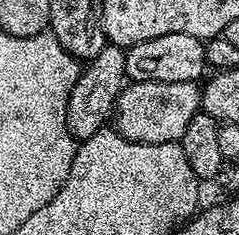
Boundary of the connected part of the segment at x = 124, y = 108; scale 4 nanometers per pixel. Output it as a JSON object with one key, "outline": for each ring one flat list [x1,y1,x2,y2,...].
{"outline":[[136,81,127,84,118,96,112,114,113,128,129,141,140,143,181,142,192,115,200,111,202,94,193,81,188,83,160,83,159,81]]}

